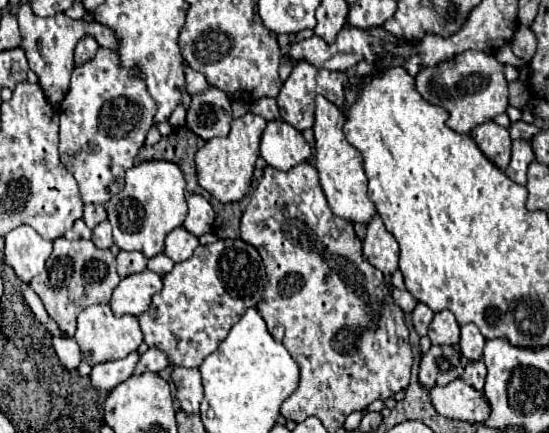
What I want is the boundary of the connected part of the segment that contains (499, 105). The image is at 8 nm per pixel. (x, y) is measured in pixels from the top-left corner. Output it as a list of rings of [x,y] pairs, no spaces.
[[[467,50],[451,60],[439,62],[437,66],[427,66],[415,76],[415,86],[427,102],[435,102],[435,92],[447,110],[447,126],[455,132],[469,134],[475,126],[493,120],[497,114],[503,114],[509,106],[507,100],[507,80],[503,76],[503,64],[495,58],[495,54]]]

